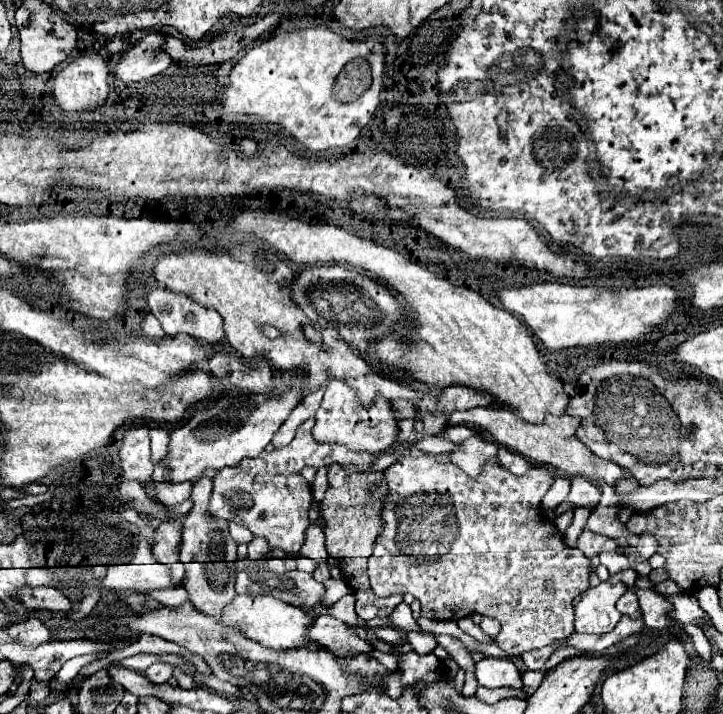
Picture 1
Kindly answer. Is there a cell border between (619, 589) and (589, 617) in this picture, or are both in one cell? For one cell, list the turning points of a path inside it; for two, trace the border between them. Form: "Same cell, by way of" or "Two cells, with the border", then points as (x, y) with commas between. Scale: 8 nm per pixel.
Same cell, by way of (589, 607)

